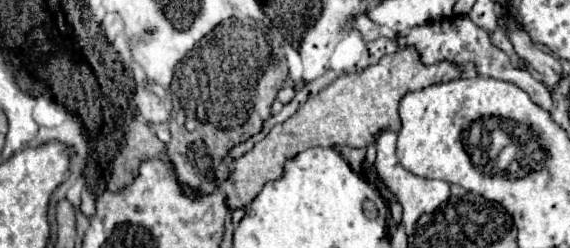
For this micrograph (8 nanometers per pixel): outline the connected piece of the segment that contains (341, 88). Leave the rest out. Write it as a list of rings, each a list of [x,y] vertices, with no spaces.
[[[400,49],[392,55],[380,59],[378,65],[372,65],[360,73],[350,73],[338,77],[334,83],[324,87],[318,95],[308,99],[290,119],[278,123],[270,133],[258,141],[252,151],[232,159],[230,175],[220,183],[220,191],[226,195],[226,207],[230,211],[246,207],[262,189],[266,181],[274,181],[282,175],[282,165],[286,159],[294,157],[302,149],[310,147],[366,147],[376,141],[376,135],[384,129],[398,131],[398,103],[410,91],[420,91],[434,83],[446,83],[460,77],[458,65],[442,61],[438,65],[422,65],[414,49]]]

